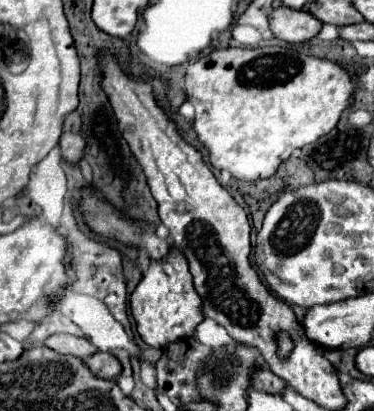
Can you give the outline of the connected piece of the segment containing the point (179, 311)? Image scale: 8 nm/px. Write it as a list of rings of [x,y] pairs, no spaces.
[[[173,248],[165,260],[151,262],[139,286],[133,290],[129,302],[131,302],[131,314],[135,318],[141,340],[147,346],[159,350],[165,350],[169,344],[181,338],[191,338],[195,334],[197,324],[205,320],[201,298],[193,288],[187,260],[177,248]]]

